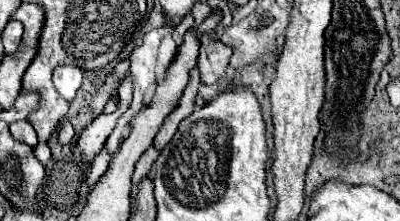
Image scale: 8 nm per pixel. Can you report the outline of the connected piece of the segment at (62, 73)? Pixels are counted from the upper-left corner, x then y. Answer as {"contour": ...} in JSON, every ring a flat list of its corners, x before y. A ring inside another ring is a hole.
{"contour":[[61,65,53,71,53,85,65,101,73,101,83,83,83,71,73,65]]}

